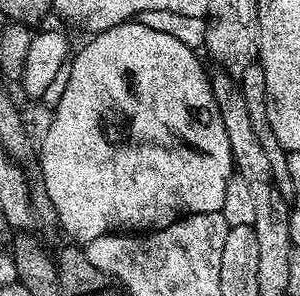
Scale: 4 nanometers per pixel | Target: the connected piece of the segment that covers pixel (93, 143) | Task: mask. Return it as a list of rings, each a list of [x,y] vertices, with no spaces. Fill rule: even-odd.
[[[140,21],[119,23],[116,27],[95,32],[89,38],[92,40],[77,55],[75,52],[71,56],[68,79],[59,88],[60,100],[56,103],[56,112],[53,113],[52,120],[44,131],[44,140],[41,143],[39,140],[38,143],[40,175],[44,178],[42,186],[56,211],[56,223],[72,238],[69,240],[80,245],[86,245],[98,237],[113,233],[147,233],[155,231],[158,227],[167,227],[170,221],[185,215],[219,211],[222,197],[226,197],[226,181],[230,181],[234,173],[230,137],[226,137],[226,125],[222,125],[222,113],[214,101],[209,72],[204,72],[199,57],[178,36],[136,22]]]

